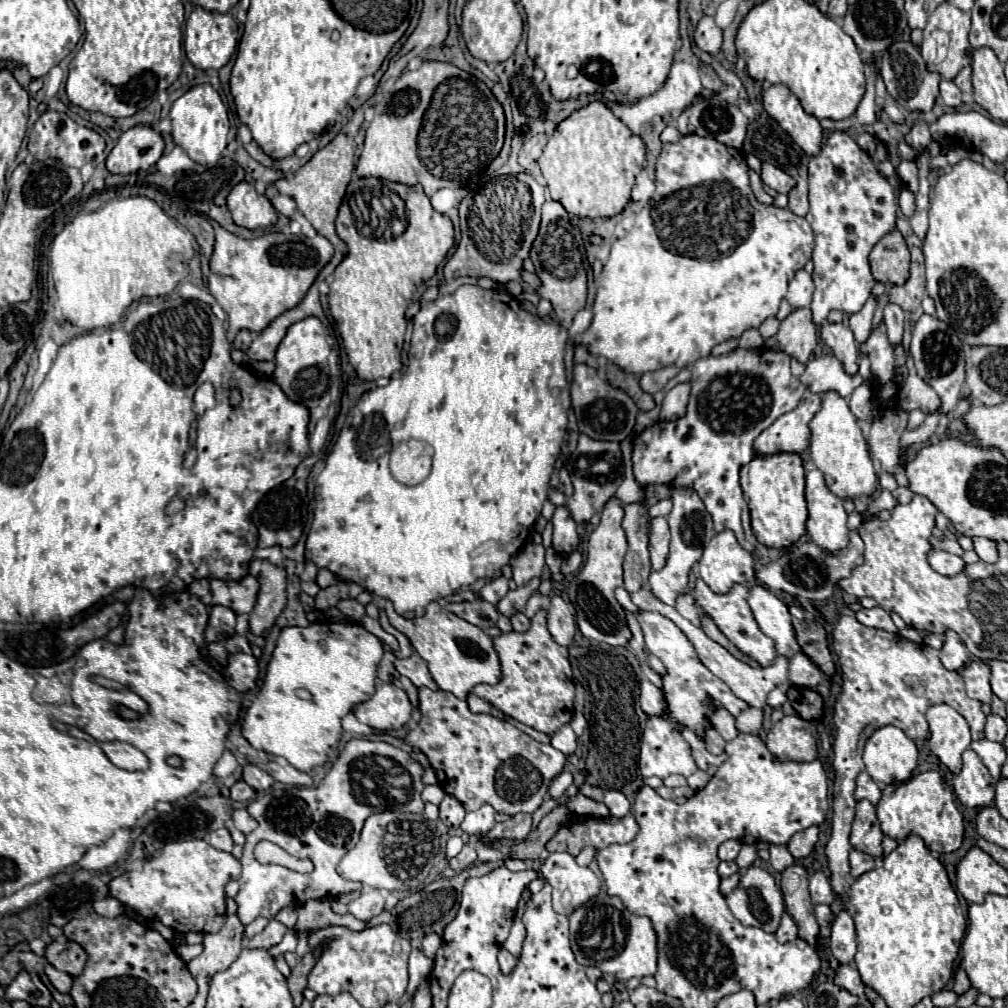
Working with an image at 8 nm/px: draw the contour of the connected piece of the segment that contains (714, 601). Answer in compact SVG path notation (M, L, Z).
M702 578L696 580L696 586L694 586L694 592L692 592L692 598L694 598L694 604L698 608L700 614L704 614L706 618L714 620L714 624L720 628L720 632L740 650L744 652L746 656L750 656L752 660L756 660L758 664L762 666L770 666L774 660L776 660L776 652L774 652L774 642L762 634L762 630L758 628L752 612L750 612L750 606L748 606L748 588L744 588L742 584L734 584L734 588L726 594L716 594L712 592L706 582Z

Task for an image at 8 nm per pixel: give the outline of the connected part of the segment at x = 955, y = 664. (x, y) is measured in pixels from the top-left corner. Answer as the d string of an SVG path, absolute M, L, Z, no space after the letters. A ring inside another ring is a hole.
M946 632L942 648L942 664L946 670L962 670L968 664L968 650L956 632Z

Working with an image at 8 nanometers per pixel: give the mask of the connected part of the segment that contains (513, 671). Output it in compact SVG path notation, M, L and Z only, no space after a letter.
M538 610L526 632L508 632L494 638L502 662L502 680L494 686L480 684L474 694L488 700L506 716L552 736L574 714L574 680L568 650L554 642L546 628L546 610Z

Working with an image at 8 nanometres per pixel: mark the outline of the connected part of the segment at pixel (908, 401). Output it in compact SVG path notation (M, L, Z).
M906 312L905 314L905 329L902 338L902 344L906 352L906 367L908 368L908 378L904 380L902 390L898 392L898 406L906 412L910 410L922 410L924 414L932 414L936 410L940 410L940 398L938 394L916 374L914 368L914 360L909 352L909 345L911 340L912 326L910 324L912 314Z

